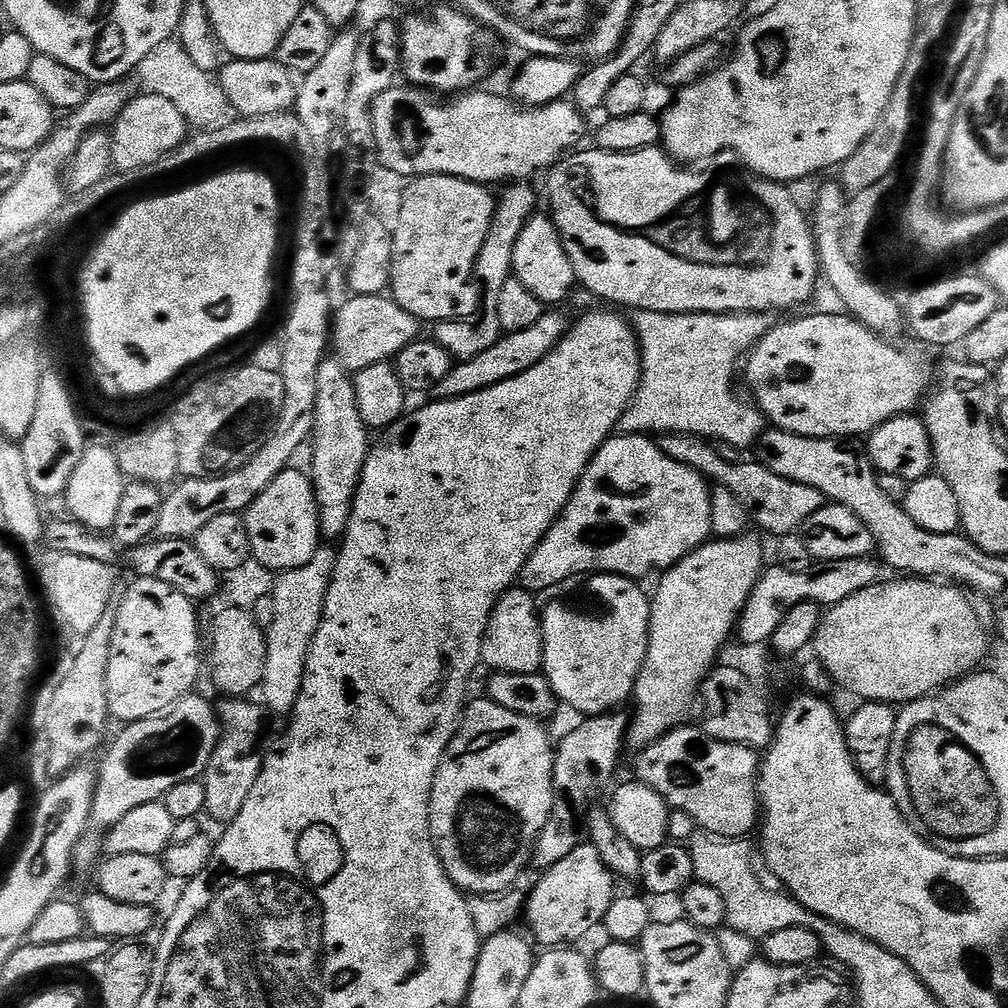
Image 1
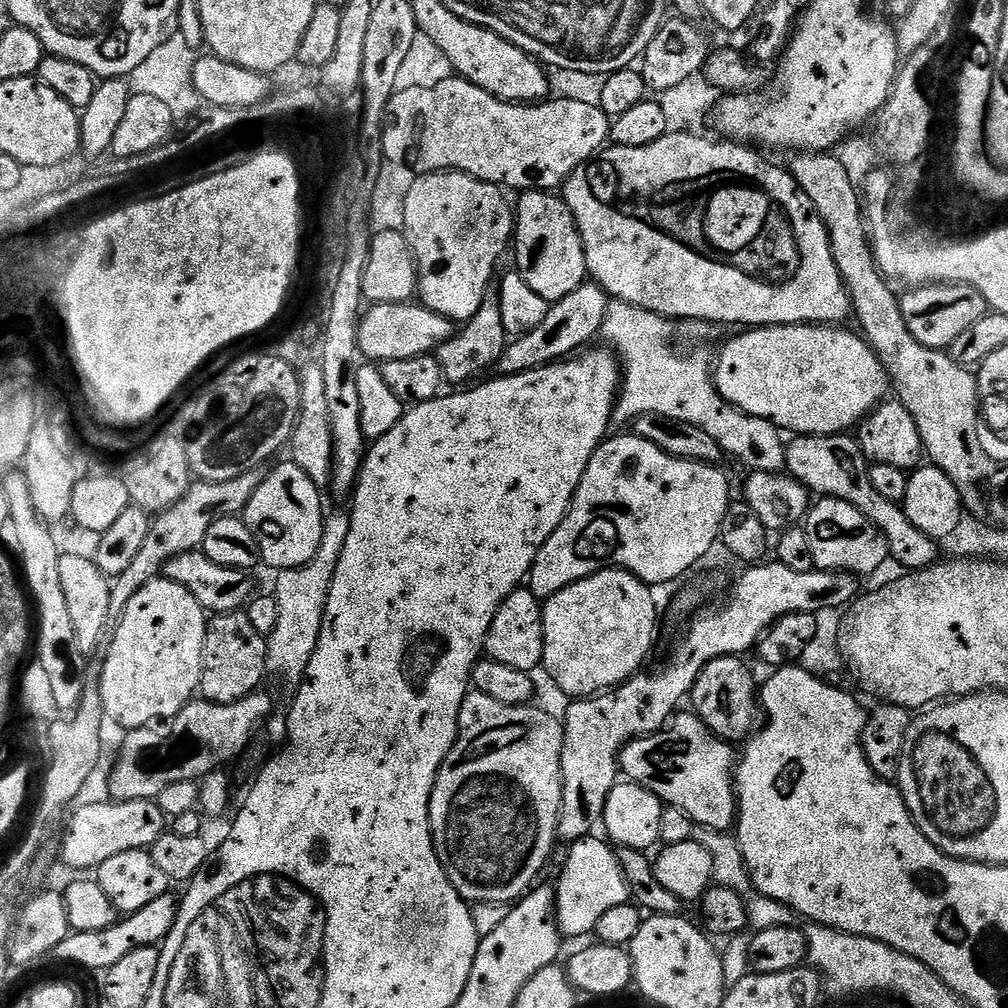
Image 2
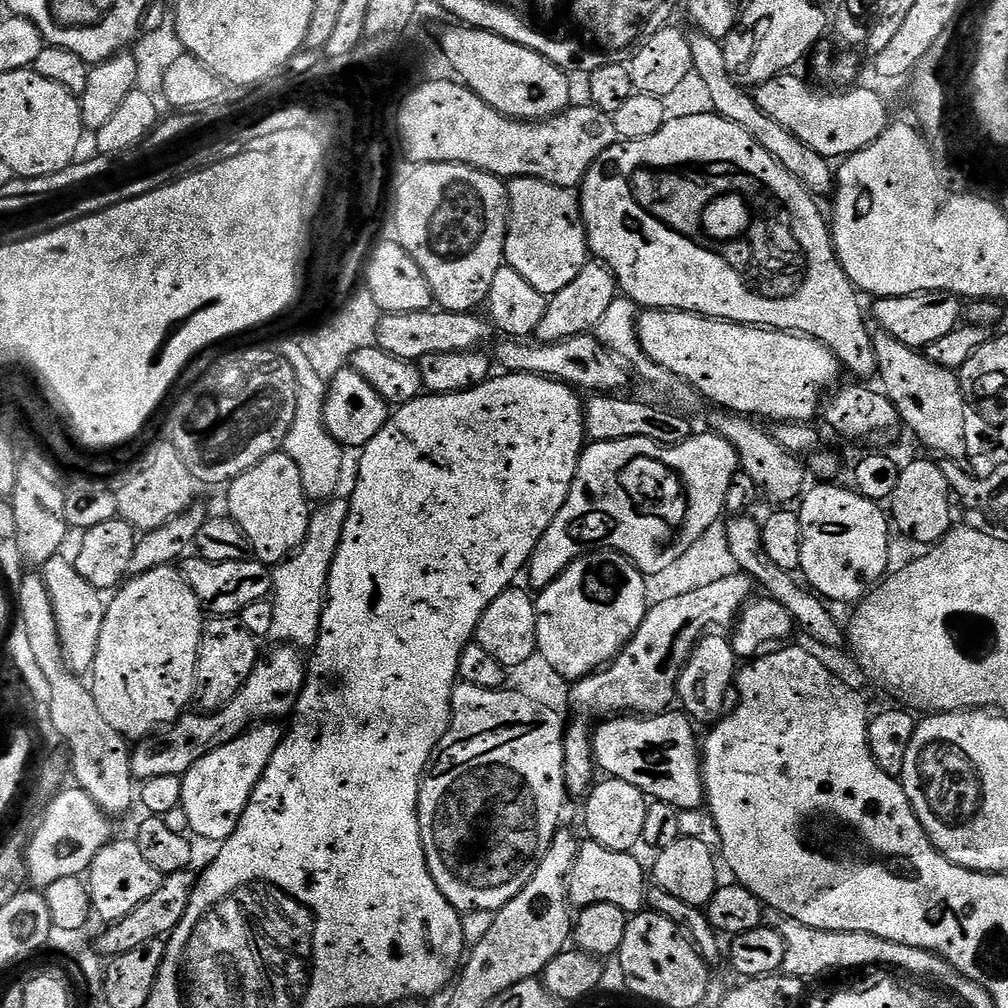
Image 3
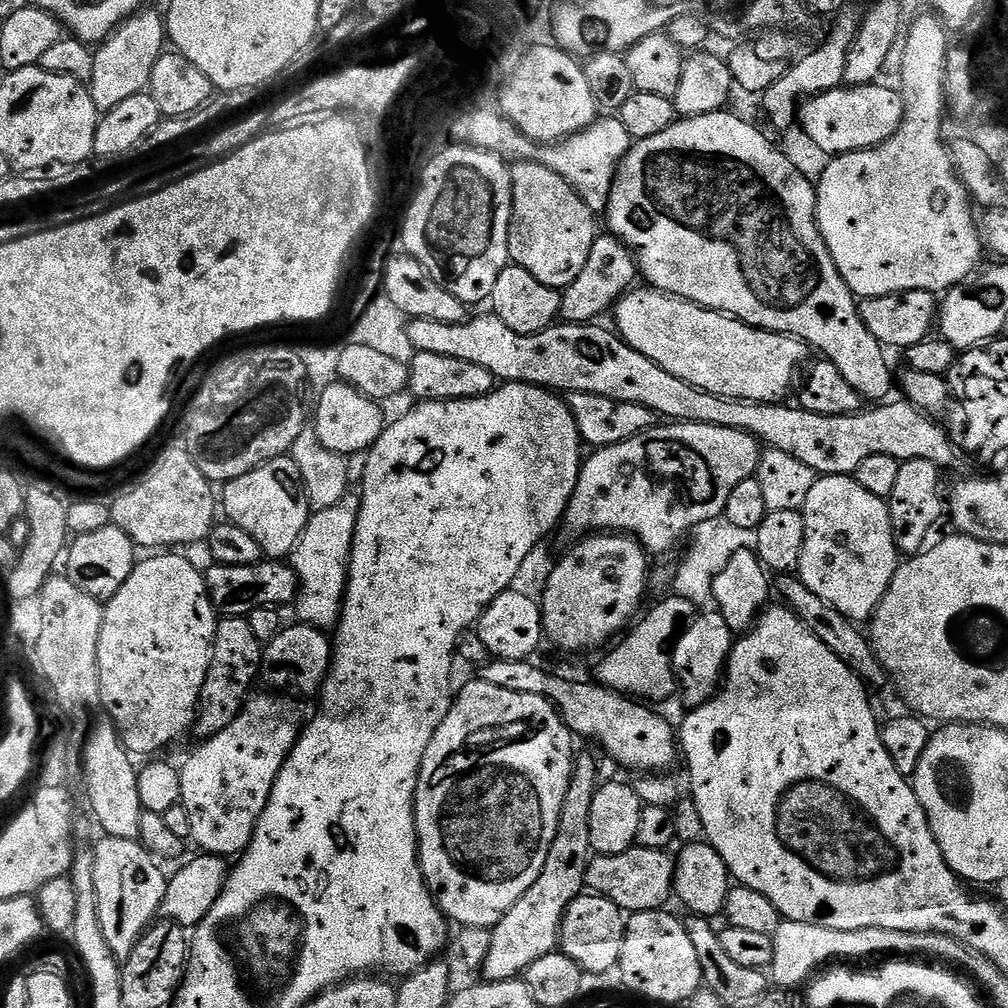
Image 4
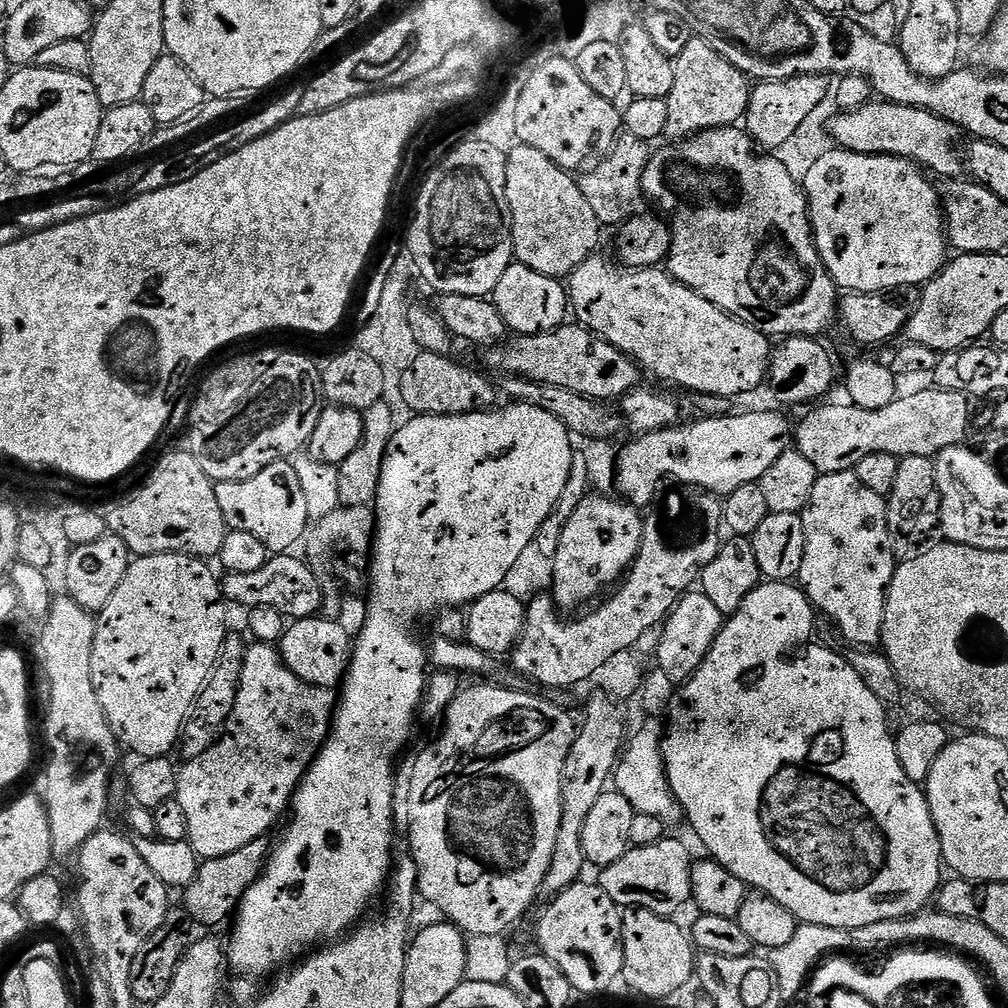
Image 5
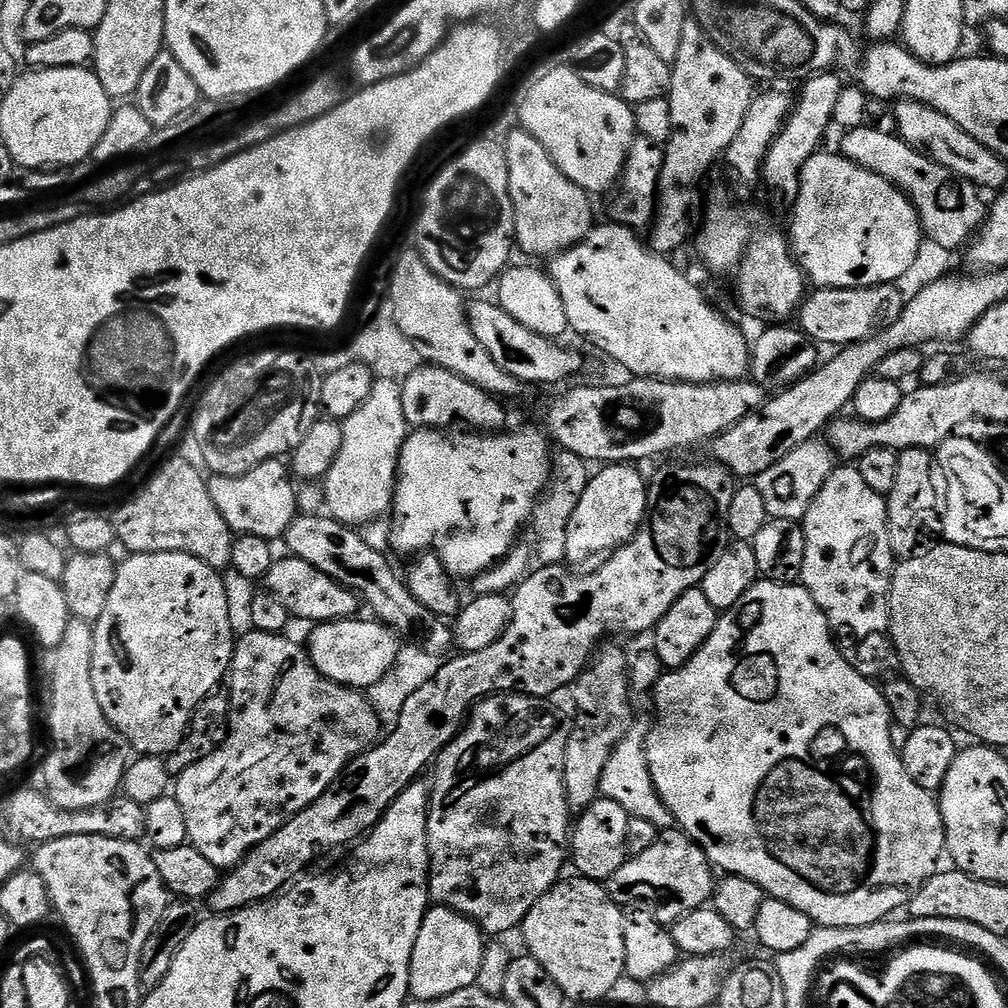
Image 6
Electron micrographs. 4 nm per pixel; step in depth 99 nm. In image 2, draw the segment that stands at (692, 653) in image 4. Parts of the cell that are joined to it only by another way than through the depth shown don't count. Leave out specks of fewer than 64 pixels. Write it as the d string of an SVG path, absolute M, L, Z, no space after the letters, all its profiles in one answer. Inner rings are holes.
M723 656L712 660L698 674L690 693L691 711L714 735L729 742L743 741L753 731L758 716L758 684L743 659Z

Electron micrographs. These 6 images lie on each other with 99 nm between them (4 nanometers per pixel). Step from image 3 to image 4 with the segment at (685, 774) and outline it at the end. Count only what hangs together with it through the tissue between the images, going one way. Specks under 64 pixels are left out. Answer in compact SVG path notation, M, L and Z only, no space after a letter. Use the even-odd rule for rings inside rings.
M489 659L479 669L479 679L490 682L502 690L514 690L518 694L538 694L546 698L560 712L564 725L571 728L577 737L589 736L597 740L624 768L637 768L640 774L664 774L678 760L678 732L664 716L651 712L647 703L629 698L613 688L599 683L579 684L564 676L551 676L538 665L526 660Z

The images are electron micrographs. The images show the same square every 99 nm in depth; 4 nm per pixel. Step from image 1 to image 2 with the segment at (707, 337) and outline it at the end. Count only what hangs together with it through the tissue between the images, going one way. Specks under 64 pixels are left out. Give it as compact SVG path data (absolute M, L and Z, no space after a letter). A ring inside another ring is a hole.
M621 300L609 303L599 339L613 344L608 346L614 349L622 369L622 387L612 409L612 424L628 426L637 416L651 412L662 414L662 418L690 422L690 426L706 430L706 434L718 442L721 453L725 457L733 456L738 463L745 464L745 469L783 473L786 440L781 429L768 420L739 412L733 404L724 401L716 389L710 360L704 357L703 350L676 348L675 326L657 312L642 310Z

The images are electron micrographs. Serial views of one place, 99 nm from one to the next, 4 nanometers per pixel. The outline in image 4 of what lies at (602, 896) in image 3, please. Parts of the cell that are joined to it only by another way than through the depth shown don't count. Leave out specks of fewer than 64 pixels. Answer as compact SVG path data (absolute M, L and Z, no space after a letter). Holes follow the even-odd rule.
M633 846L622 854L593 855L588 861L587 887L597 896L609 896L625 913L655 912L663 909L673 895L672 873L674 860L667 851L655 852Z

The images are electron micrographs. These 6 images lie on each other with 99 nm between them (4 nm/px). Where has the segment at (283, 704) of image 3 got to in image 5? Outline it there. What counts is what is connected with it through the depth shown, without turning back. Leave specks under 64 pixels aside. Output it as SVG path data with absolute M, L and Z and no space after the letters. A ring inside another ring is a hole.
M323 615L307 616L305 620L293 620L285 627L284 637L280 639L278 651L284 665L302 682L335 689L348 671L348 661L352 659L353 637L348 637L346 629L336 618L325 618Z

